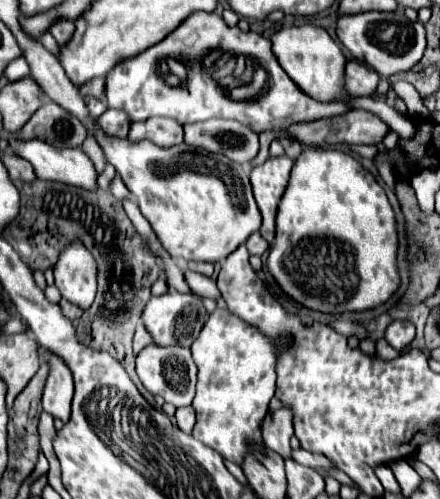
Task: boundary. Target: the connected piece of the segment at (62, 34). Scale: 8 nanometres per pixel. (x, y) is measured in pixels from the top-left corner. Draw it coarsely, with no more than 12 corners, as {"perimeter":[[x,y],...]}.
{"perimeter":[[69,20],[55,22],[51,30],[57,44],[65,46],[75,32]]}

